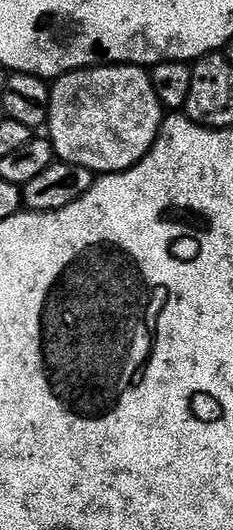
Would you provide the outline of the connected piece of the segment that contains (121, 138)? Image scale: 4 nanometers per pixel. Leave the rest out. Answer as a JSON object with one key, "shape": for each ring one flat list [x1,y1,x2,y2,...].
{"shape":[[131,65,85,67,83,71,66,73,51,84,46,135,52,141,59,162,82,165,93,173,111,173,130,169,148,155,165,118,158,93,154,93,151,74,145,68]]}

